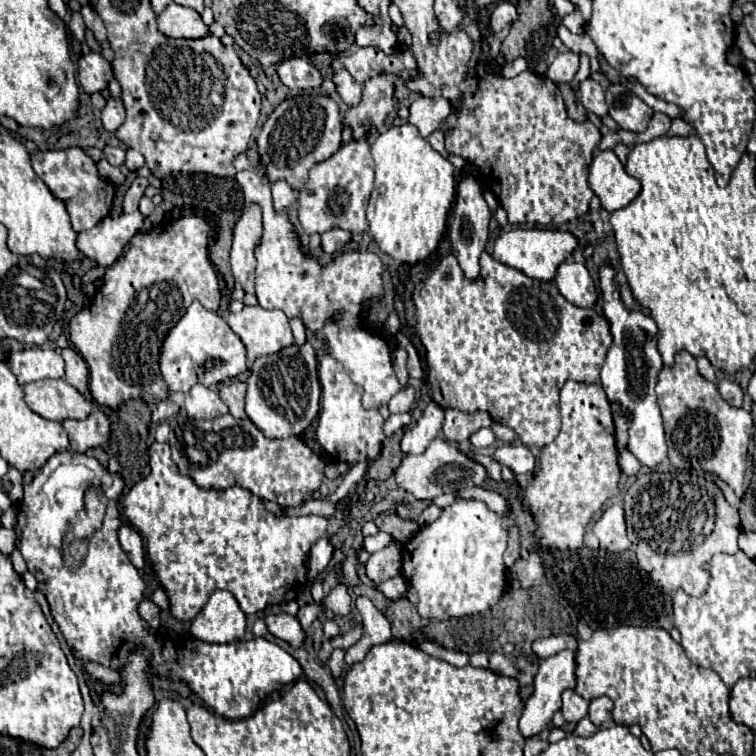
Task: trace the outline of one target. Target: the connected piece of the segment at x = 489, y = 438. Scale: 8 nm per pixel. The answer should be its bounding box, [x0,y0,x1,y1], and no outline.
[469,429,495,447]

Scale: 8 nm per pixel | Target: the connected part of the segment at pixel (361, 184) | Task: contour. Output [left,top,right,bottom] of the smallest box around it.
[299,141,375,233]

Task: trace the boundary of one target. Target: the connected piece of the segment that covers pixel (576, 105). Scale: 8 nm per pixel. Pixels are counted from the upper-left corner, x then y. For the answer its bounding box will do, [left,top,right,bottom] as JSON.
[559,83,587,123]

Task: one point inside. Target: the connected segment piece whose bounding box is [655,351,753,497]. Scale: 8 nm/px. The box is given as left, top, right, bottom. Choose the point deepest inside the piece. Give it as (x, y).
(699, 426)

